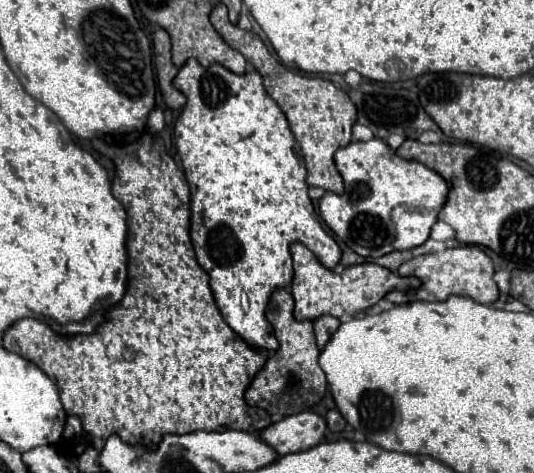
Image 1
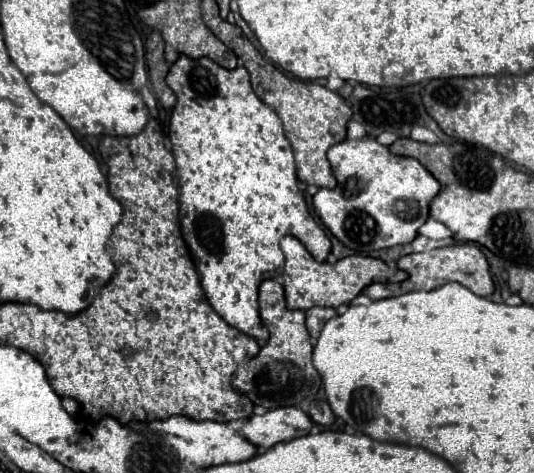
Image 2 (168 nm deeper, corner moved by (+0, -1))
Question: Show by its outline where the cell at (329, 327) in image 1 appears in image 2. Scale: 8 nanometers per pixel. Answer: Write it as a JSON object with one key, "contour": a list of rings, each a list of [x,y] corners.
{"contour":[[[316,306],[316,308],[310,308],[306,312],[306,326],[308,326],[308,332],[310,332],[314,342],[318,340],[324,322],[328,322],[328,318],[334,318],[334,316],[336,316],[334,308],[320,308],[320,306]]]}

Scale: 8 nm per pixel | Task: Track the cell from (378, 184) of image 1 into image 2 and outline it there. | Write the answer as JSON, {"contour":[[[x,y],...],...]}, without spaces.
{"contour":[[[364,136],[358,140],[344,140],[340,144],[334,144],[328,150],[328,162],[338,180],[338,186],[332,190],[318,190],[318,194],[314,196],[314,212],[344,246],[348,246],[356,254],[366,256],[382,248],[410,244],[418,236],[420,226],[430,216],[430,202],[440,192],[438,180],[418,160],[394,156],[376,138]]]}

